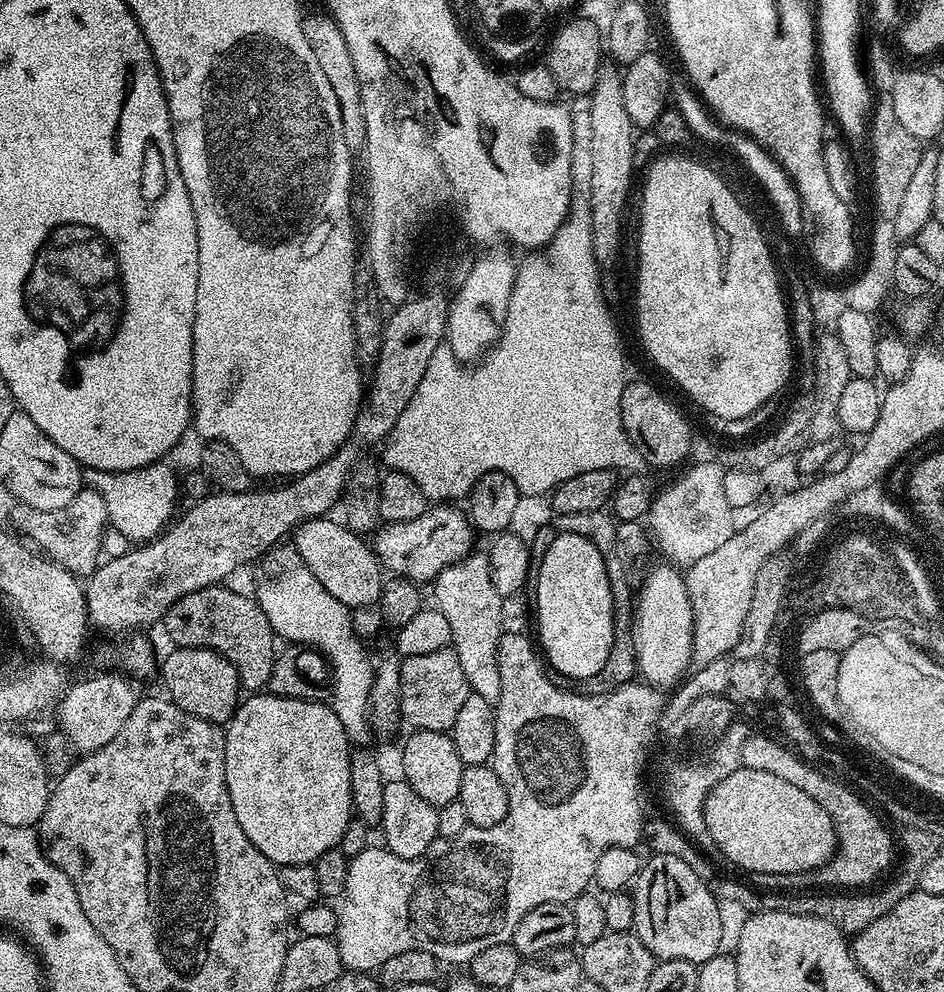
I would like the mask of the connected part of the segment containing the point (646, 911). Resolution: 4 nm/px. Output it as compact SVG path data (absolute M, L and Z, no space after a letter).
M649 855L647 859L640 865L640 872L636 875L636 879L630 888L630 895L634 902L634 931L636 936L646 946L646 950L650 950L650 954L656 957L657 961L661 960L685 960L691 964L699 966L702 962L706 962L710 958L714 958L721 951L720 943L724 940L724 920L720 917L721 901L718 899L715 891L710 887L709 881L703 880L697 874L694 874L690 867L686 866L681 859L673 855Z

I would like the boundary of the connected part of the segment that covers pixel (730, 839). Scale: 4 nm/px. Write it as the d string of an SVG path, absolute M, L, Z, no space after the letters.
M741 767L734 770L704 803L706 826L717 853L745 873L790 874L812 872L836 854L836 826L830 814L814 798L790 782L777 780L766 770Z

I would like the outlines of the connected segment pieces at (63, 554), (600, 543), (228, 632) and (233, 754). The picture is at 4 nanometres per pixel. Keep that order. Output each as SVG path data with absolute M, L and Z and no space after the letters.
M87 486L81 487L80 492L58 510L38 510L38 506L19 502L13 505L12 524L29 545L35 546L49 560L56 561L77 578L87 578L96 571L101 559L100 543L104 540L104 531L110 528L102 494Z
M604 512L580 514L562 514L553 515L556 532L572 533L575 530L583 537L591 539L597 550L603 556L603 564L607 570L607 580L610 582L611 602L612 602L612 621L614 630L612 631L612 642L610 654L607 655L606 663L598 675L592 675L586 681L583 681L582 690L585 695L600 695L606 690L606 687L620 687L623 684L631 683L637 675L636 651L633 648L632 623L635 620L634 588L630 586L628 572L624 569L625 559L619 552L615 540L615 521Z
M228 586L194 590L178 598L164 616L162 627L168 631L169 638L173 640L171 643L177 648L205 648L222 654L222 658L236 667L241 689L267 689L270 670L274 670L278 655L270 618L266 618L255 595L248 593L247 596L244 592L224 587Z
M252 694L248 701L243 703L233 712L231 720L227 721L224 741L226 742L226 754L224 765L226 766L226 786L230 790L230 802L234 806L234 814L238 814L238 823L242 830L246 830L246 838L266 854L266 858L273 864L311 864L339 845L343 832L354 819L352 806L352 791L350 790L350 770L352 769L352 758L350 755L350 741L348 735L342 730L342 722L338 722L338 714L324 702L315 700L291 700L285 696L274 696L271 694Z

